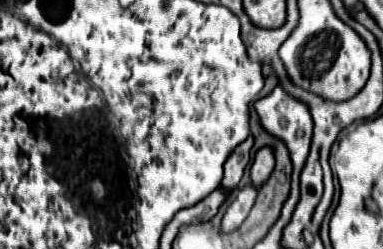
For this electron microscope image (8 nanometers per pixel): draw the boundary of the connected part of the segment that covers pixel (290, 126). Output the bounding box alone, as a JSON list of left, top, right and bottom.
[254,86,314,228]

